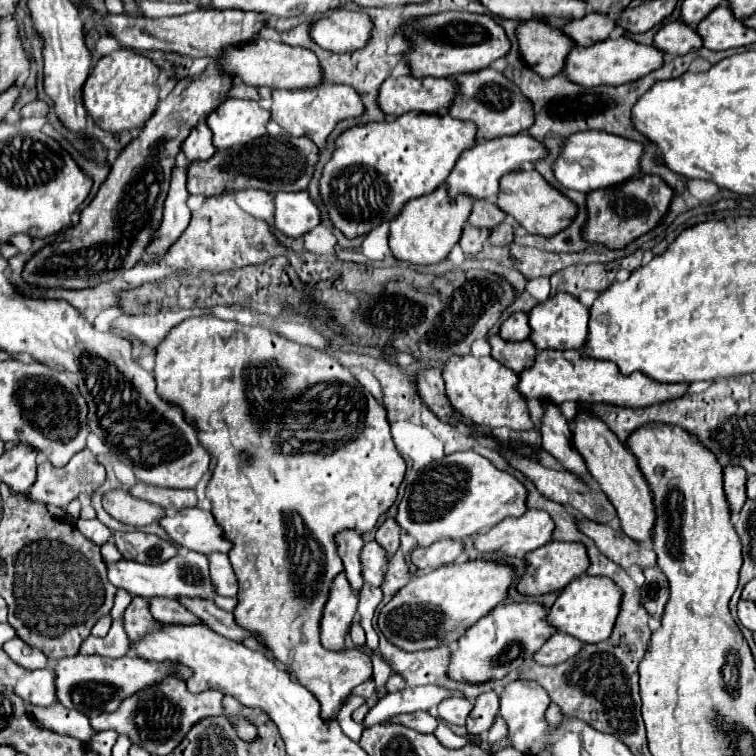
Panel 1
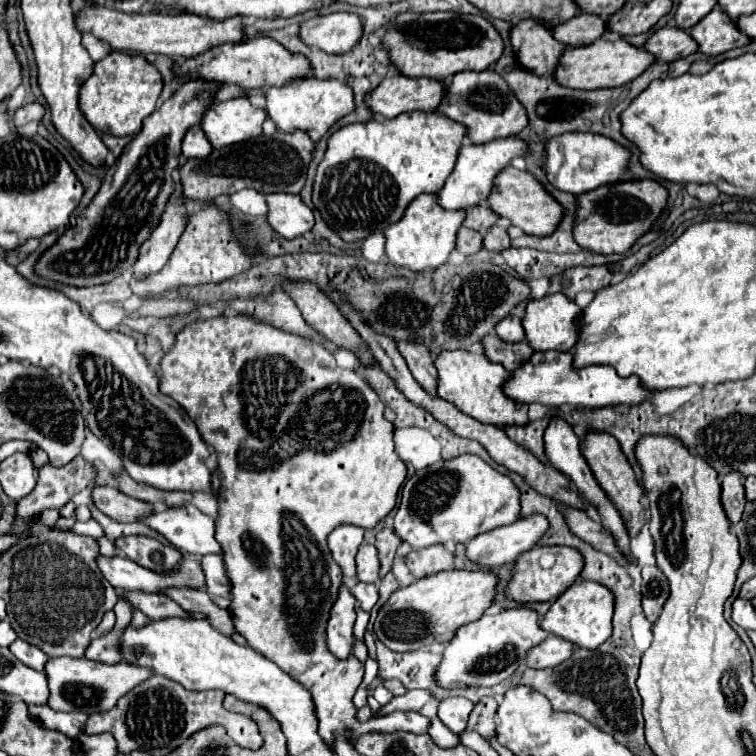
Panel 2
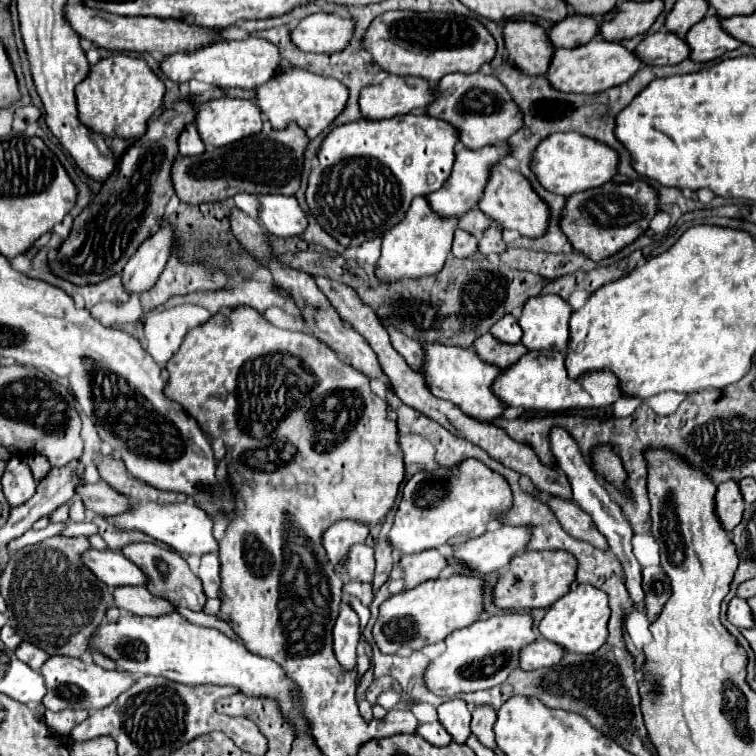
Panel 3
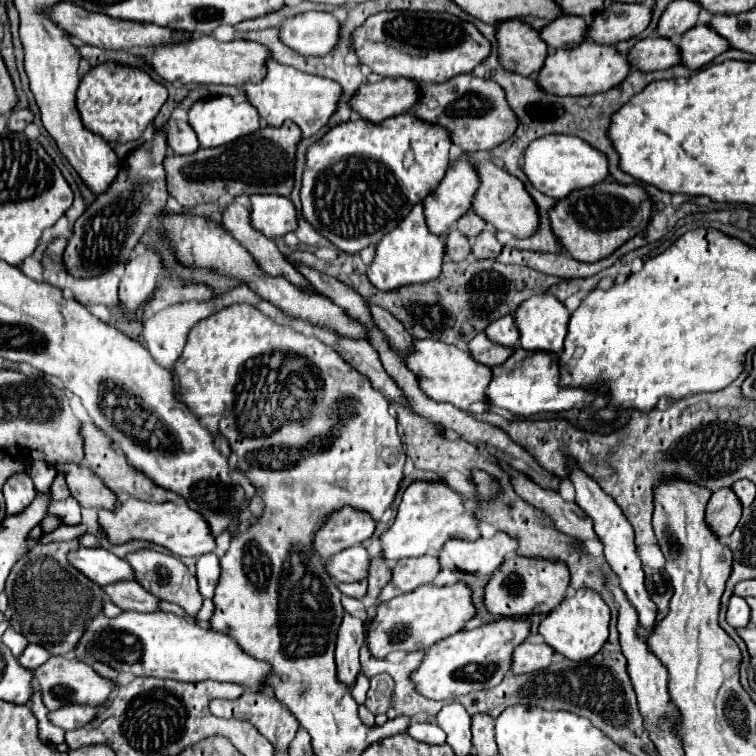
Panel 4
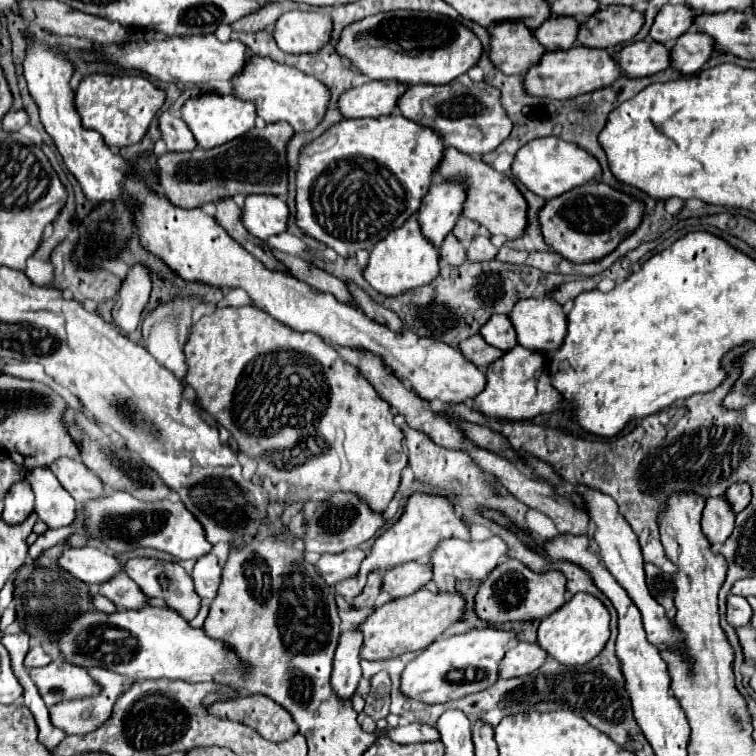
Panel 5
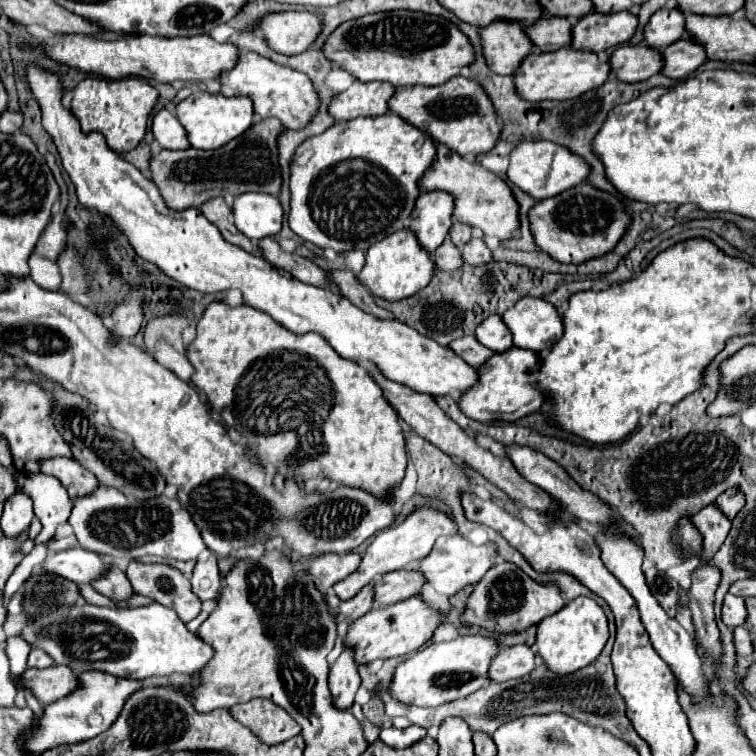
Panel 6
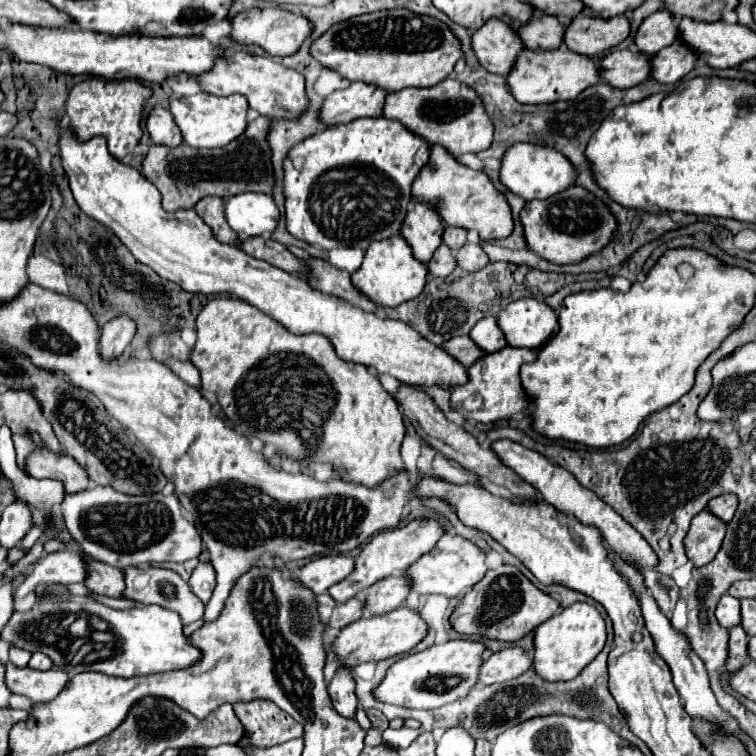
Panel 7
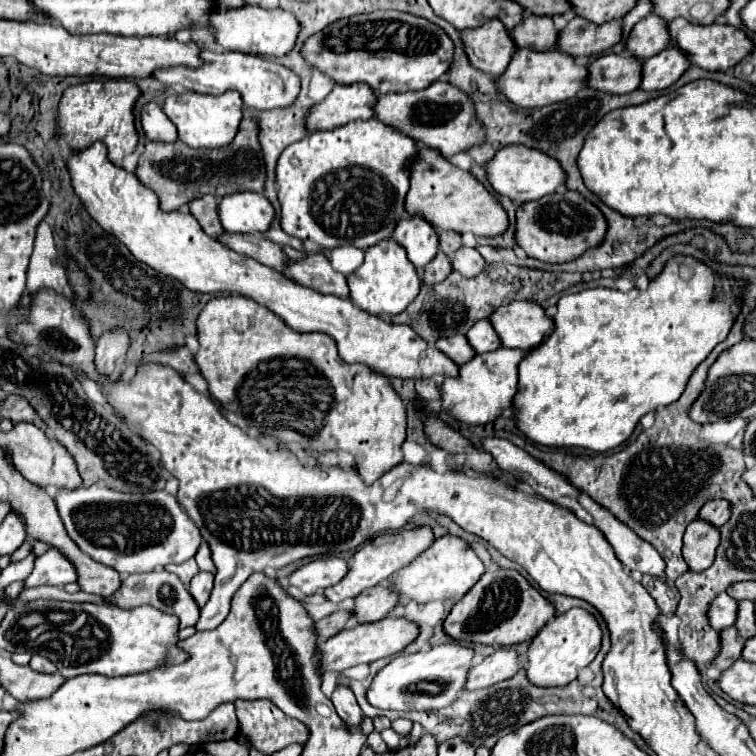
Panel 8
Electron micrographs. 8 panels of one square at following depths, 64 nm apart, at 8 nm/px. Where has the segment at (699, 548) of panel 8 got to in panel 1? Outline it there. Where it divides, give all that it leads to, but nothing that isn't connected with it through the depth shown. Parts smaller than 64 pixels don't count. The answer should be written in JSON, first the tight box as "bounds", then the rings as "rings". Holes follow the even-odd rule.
{"bounds":[724,466,748,514],"rings":[[[736,466],[724,468],[724,492],[732,514],[738,514],[746,502],[746,478],[748,474],[744,468],[736,468]]]}

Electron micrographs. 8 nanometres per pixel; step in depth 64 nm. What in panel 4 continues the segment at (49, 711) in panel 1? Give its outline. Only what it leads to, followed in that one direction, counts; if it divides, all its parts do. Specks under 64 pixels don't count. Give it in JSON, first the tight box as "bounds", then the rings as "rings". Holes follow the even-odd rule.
{"bounds":[50,704,100,730],"rings":[[[68,704],[64,708],[50,712],[50,722],[64,730],[76,730],[90,724],[98,714],[100,714],[98,706],[92,708],[86,704]]]}

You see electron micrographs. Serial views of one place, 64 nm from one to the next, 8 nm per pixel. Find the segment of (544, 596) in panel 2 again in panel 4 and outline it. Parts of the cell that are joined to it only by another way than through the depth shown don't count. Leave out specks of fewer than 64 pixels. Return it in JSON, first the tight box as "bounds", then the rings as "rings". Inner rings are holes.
{"bounds":[484,556,570,618],"rings":[[[508,556],[504,564],[492,574],[484,588],[484,608],[496,618],[518,618],[530,614],[548,614],[564,598],[570,584],[570,572],[562,562],[550,562],[540,558]]]}

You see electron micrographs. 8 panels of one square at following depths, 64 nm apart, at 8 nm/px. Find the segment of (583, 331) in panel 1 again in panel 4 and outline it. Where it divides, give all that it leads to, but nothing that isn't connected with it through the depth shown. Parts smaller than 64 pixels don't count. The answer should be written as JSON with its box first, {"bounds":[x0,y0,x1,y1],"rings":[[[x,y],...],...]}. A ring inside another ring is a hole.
{"bounds":[514,294,570,352],"rings":[[[540,294],[524,300],[514,312],[514,322],[520,332],[520,346],[524,350],[562,352],[568,330],[570,312],[552,294]]]}

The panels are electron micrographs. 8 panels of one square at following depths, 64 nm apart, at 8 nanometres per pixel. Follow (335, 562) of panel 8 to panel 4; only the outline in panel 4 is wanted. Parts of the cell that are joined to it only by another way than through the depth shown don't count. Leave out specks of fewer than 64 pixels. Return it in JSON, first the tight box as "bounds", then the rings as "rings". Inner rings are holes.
{"bounds":[324,546,368,582],"rings":[[[352,546],[336,556],[324,558],[324,566],[336,582],[358,582],[368,576],[368,552],[364,546]]]}

